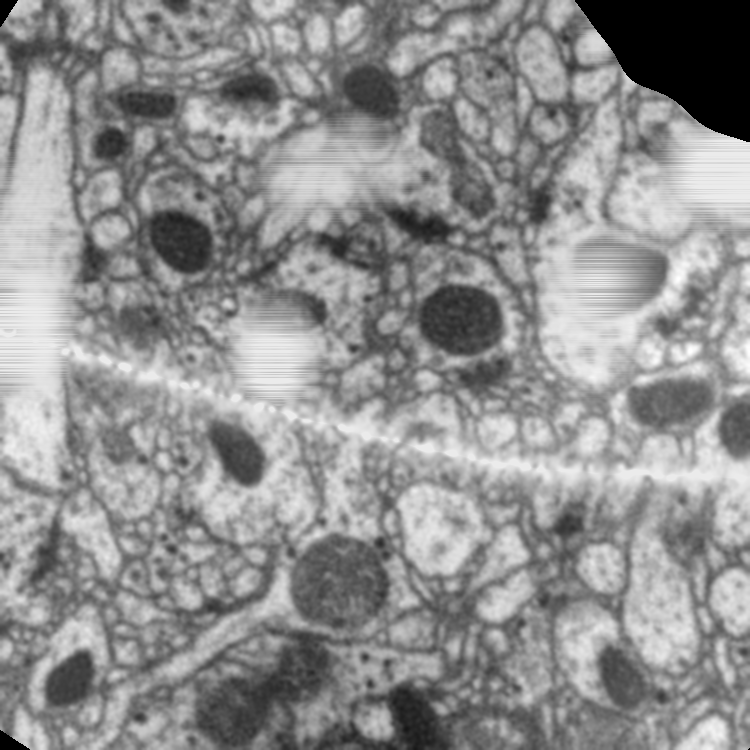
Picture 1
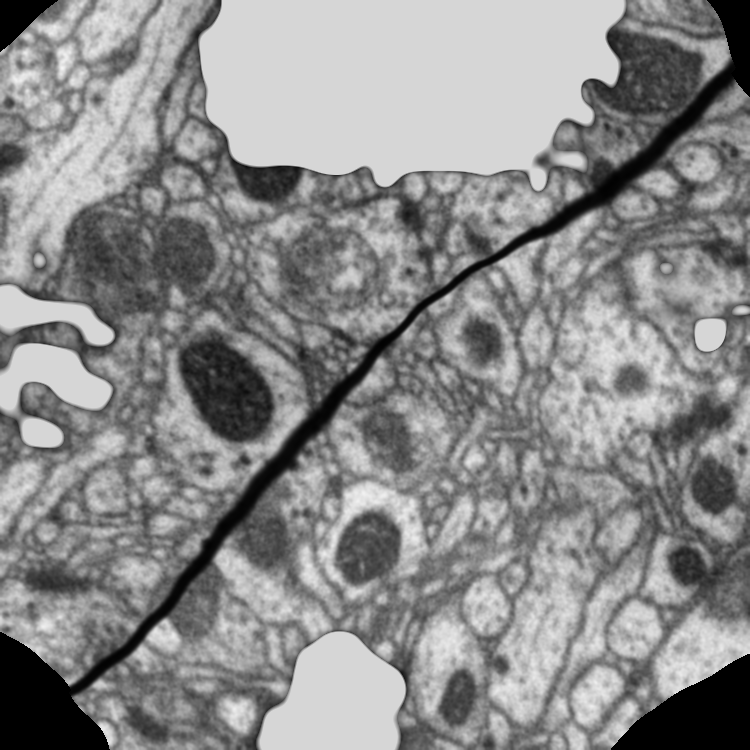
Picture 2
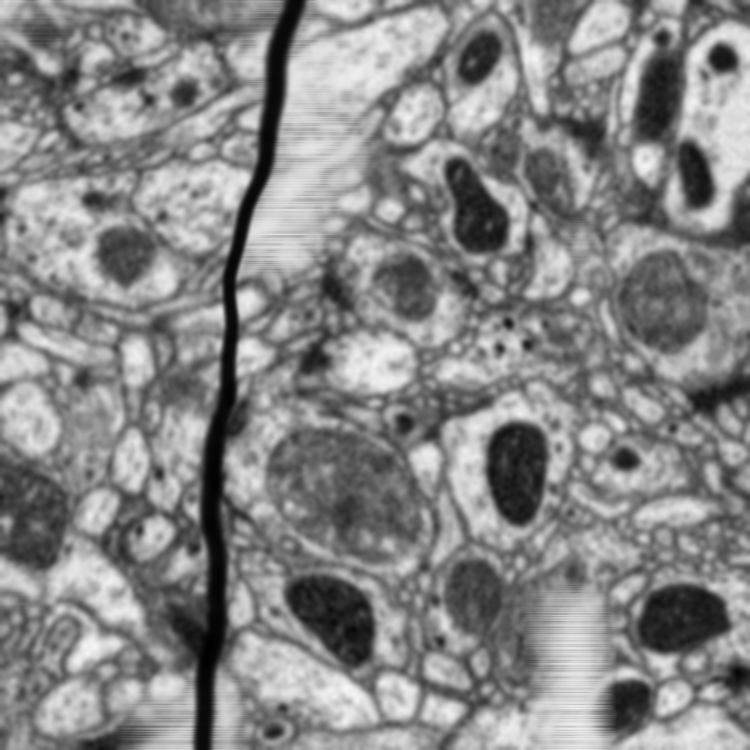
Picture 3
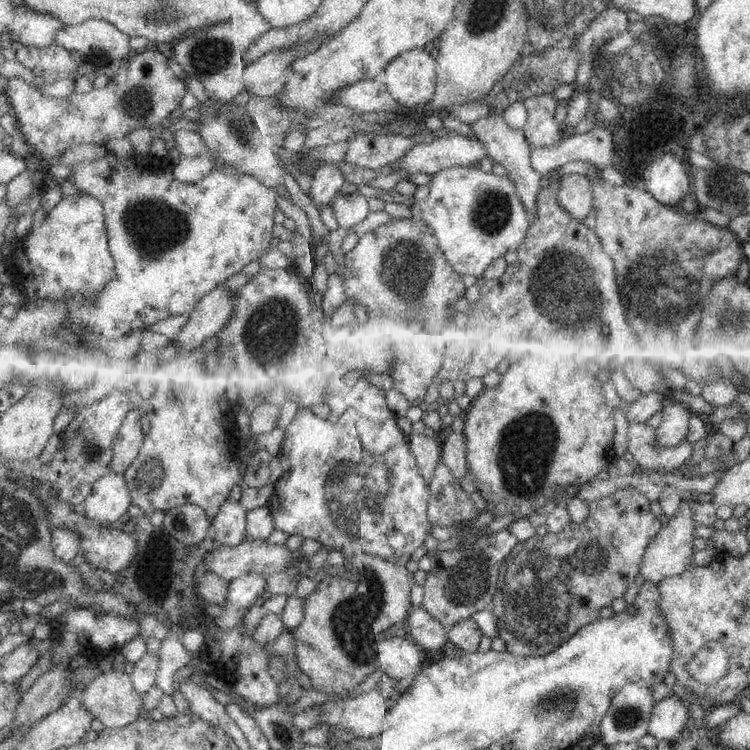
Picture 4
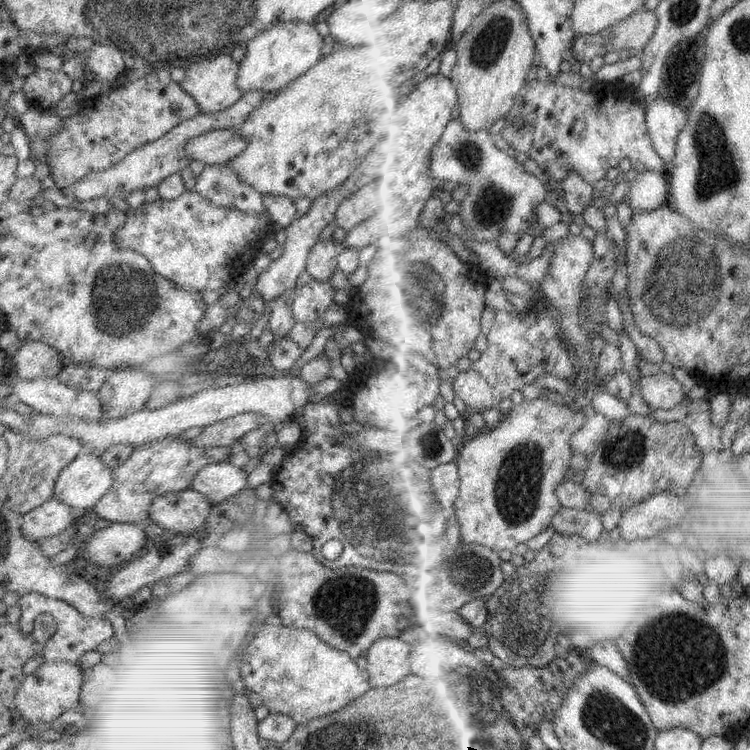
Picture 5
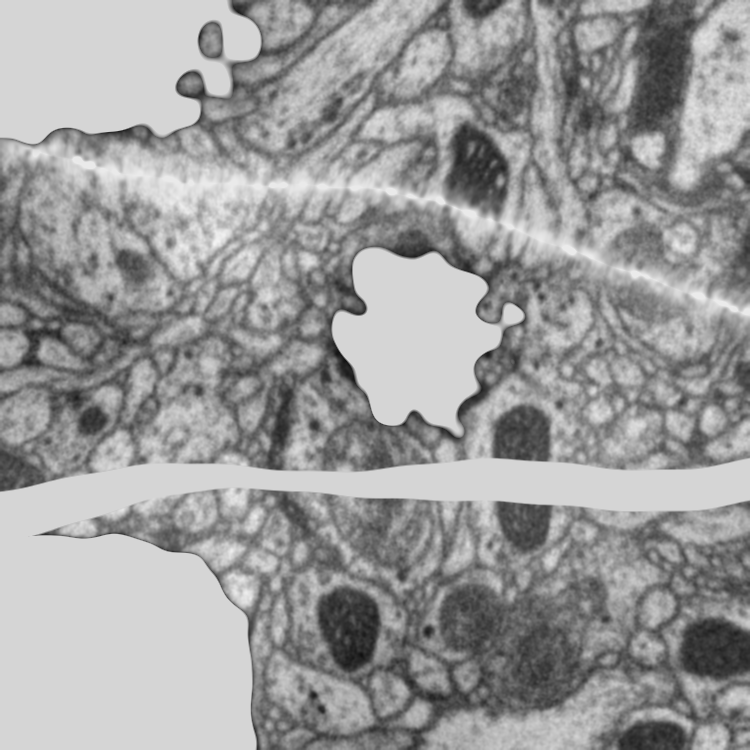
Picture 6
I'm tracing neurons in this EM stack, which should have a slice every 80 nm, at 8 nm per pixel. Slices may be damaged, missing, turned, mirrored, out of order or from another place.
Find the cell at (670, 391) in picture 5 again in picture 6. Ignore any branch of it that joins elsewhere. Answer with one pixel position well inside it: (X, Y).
(624, 371)

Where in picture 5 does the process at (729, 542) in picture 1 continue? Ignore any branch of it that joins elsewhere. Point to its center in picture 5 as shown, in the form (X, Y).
(282, 53)

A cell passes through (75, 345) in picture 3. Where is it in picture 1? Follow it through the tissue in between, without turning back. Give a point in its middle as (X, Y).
(585, 88)

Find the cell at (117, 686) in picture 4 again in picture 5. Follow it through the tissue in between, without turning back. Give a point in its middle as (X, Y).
(55, 688)

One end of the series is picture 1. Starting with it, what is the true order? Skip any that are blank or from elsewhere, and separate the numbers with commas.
1, 4, 2, 6, 3, 5

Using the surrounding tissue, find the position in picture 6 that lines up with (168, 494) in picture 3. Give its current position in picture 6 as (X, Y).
(160, 508)

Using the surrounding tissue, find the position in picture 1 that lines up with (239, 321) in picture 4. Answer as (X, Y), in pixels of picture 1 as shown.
(489, 297)

